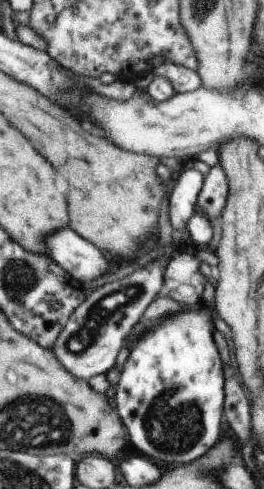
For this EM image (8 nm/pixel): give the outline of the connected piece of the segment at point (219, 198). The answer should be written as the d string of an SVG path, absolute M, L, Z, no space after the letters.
M216 164L209 168L207 175L203 177L196 205L201 209L201 215L208 221L219 217L226 202L228 185L224 171Z

